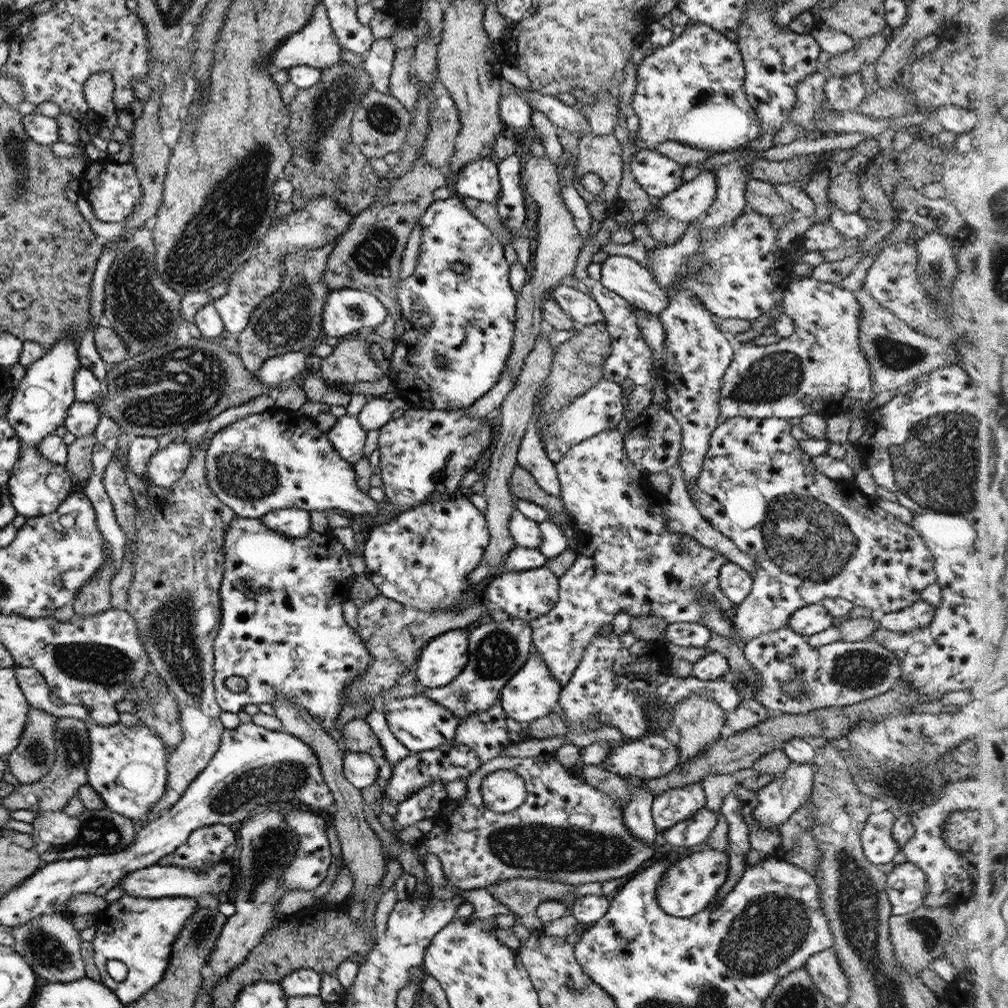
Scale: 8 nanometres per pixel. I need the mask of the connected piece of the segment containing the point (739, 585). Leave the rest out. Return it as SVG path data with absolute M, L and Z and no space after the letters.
M726 562L717 571L717 585L720 591L736 606L749 594L752 578L739 566Z

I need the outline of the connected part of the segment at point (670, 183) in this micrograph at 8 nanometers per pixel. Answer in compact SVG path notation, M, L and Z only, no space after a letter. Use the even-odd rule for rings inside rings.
M637 150L629 162L629 171L637 184L652 199L663 198L682 182L682 167L652 150Z

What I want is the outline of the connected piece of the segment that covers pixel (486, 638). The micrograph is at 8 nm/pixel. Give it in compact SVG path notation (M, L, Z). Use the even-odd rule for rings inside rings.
M508 618L501 622L480 621L468 628L468 659L463 670L445 686L423 689L422 694L446 708L458 718L479 714L491 708L500 697L505 683L524 665L528 654L533 652L531 627L520 618Z

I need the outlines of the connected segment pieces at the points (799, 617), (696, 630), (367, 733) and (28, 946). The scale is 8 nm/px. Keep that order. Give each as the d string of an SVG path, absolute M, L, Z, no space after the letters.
M819 602L802 606L795 610L787 619L786 626L795 632L795 634L808 638L813 634L817 634L817 632L829 628L831 622L833 622L833 616Z
M679 622L668 624L664 628L664 636L661 637L665 643L693 648L704 648L711 636L711 631L697 622Z
M355 717L347 721L338 731L341 732L343 751L358 752L369 756L382 756L379 741L364 718Z
M42 914L26 923L13 925L10 935L16 952L28 965L40 982L72 982L83 979L84 964L80 953L79 931L72 925L69 915Z

